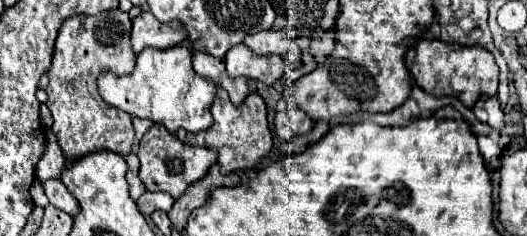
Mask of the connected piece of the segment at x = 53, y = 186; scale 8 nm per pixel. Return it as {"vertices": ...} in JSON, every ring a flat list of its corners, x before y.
{"vertices":[[50,179,50,181,44,181,42,187,44,187,44,191,46,191,46,195,54,207,66,211,72,217,78,213,78,201,70,195,70,191,66,191,64,183]]}

